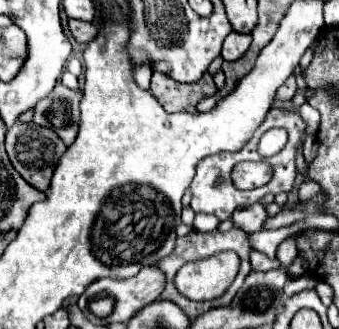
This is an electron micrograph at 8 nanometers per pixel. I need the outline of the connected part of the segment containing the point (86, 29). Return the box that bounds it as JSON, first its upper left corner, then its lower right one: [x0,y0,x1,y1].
[68,19,98,45]

